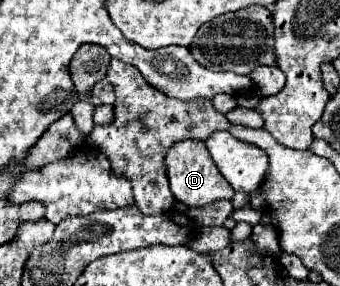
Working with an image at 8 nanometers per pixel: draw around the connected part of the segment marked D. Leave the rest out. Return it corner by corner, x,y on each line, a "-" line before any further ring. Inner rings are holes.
183,140
167,152
167,176
169,176
173,196
179,202
183,202
185,206
197,208
197,206
211,204
215,200
223,200
223,198
229,200
231,198
229,182
223,178
217,164
213,162
209,150
205,150
205,144
199,140

